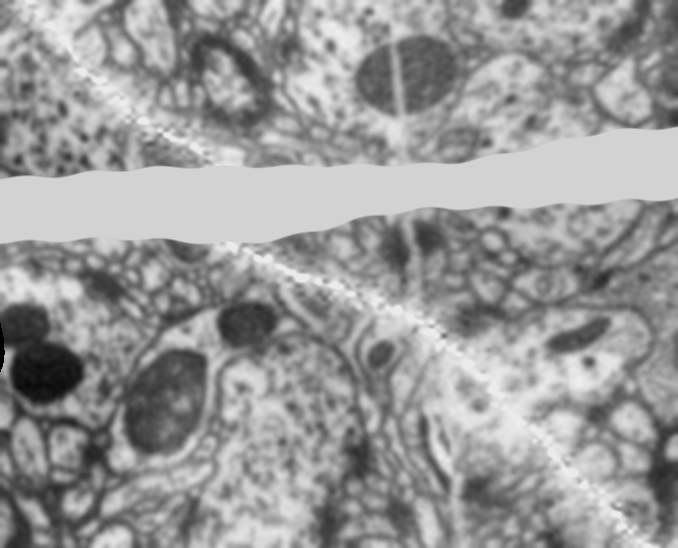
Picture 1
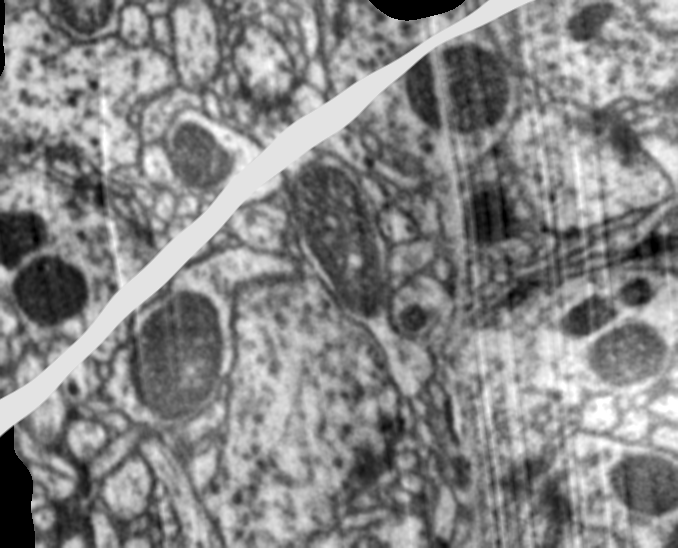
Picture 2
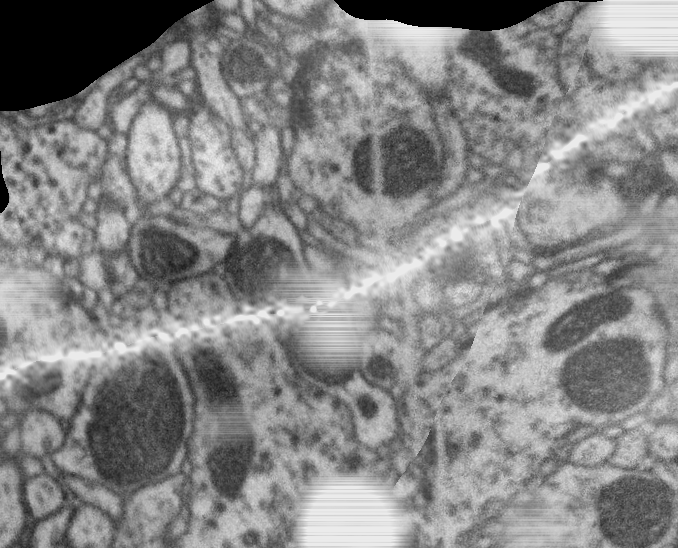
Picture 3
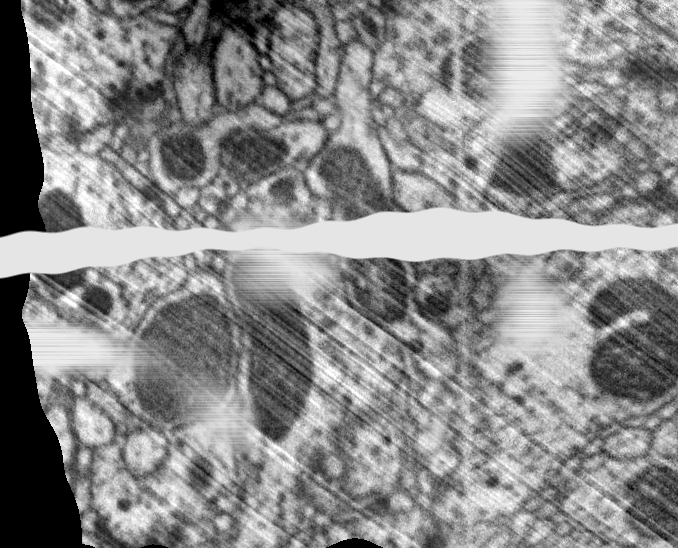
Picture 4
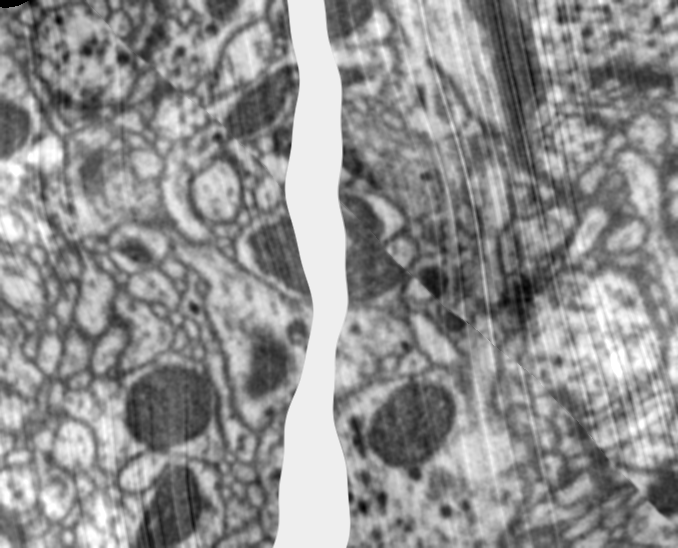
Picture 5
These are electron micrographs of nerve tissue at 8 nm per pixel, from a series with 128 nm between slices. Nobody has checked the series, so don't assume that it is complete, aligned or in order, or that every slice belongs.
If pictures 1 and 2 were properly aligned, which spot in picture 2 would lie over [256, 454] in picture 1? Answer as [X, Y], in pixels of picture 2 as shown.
[267, 419]

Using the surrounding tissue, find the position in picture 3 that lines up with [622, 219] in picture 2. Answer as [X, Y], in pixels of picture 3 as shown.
[594, 237]

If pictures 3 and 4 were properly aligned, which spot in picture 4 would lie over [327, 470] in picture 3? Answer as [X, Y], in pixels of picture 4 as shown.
[373, 405]

